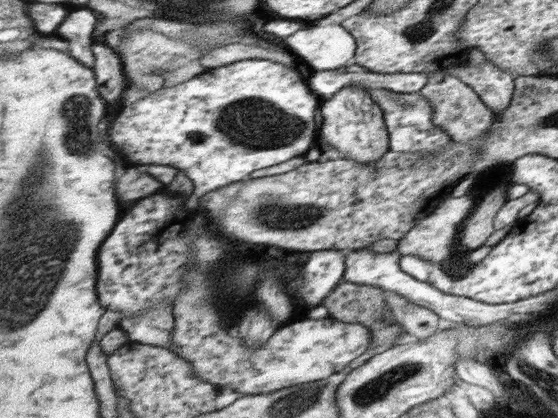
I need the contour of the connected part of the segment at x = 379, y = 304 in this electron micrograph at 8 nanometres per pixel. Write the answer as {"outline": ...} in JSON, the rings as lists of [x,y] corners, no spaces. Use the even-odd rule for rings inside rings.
{"outline":[[[339,281],[339,283],[333,288],[333,291],[322,301],[328,309],[329,317],[336,320],[355,323],[362,321],[365,326],[368,326],[373,333],[373,341],[369,344],[369,355],[377,355],[378,353],[387,351],[390,347],[393,347],[399,343],[403,343],[404,340],[410,339],[409,335],[405,335],[401,339],[403,334],[403,327],[401,327],[393,317],[393,312],[389,307],[389,304],[385,302],[385,291],[382,288],[375,287],[372,289],[370,286],[360,286],[353,282]]]}

